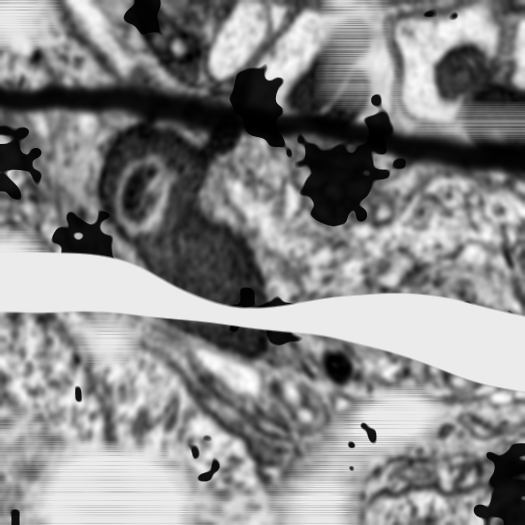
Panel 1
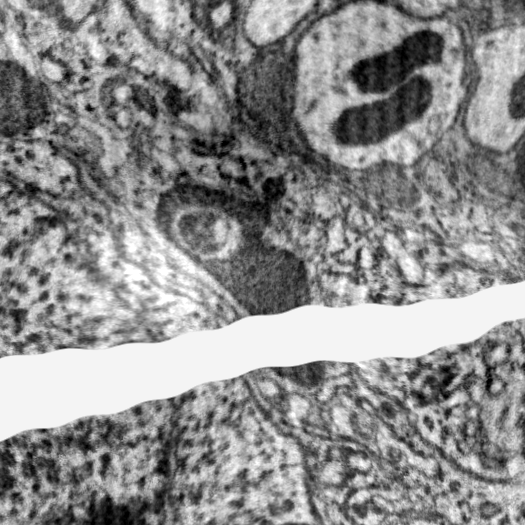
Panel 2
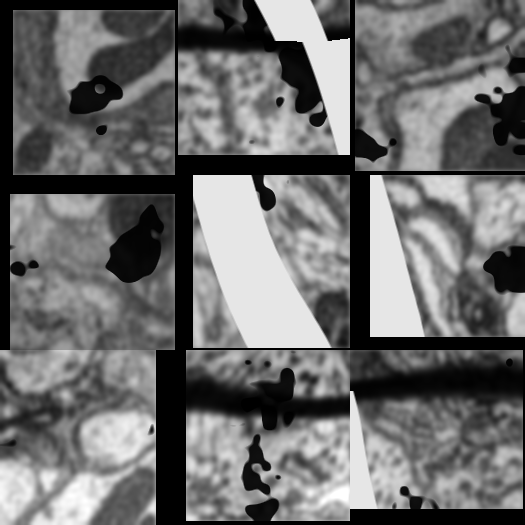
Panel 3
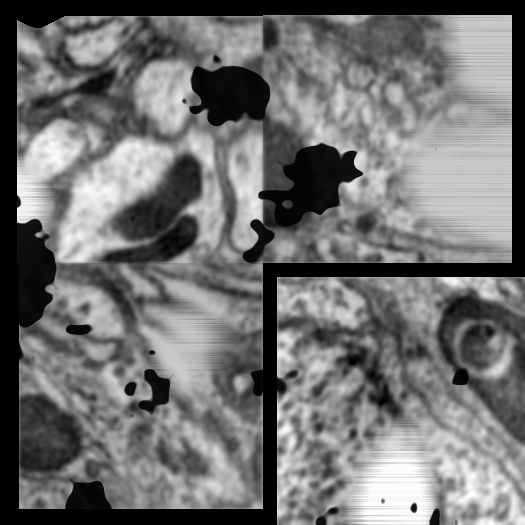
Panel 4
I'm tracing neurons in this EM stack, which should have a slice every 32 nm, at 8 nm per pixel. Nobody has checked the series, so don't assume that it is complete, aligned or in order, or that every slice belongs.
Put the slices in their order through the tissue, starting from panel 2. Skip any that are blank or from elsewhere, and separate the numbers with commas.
2, 4, 1, 3

